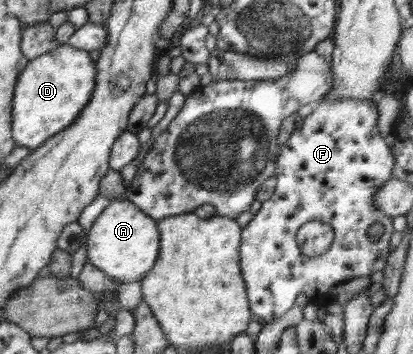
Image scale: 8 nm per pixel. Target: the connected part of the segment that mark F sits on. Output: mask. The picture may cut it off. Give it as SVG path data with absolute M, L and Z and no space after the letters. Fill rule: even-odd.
M342 99L335 101L322 100L317 103L313 112L305 117L301 129L296 129L288 137L286 144L281 147L280 155L276 159L275 179L277 179L277 187L275 187L272 197L261 204L261 208L255 213L253 219L245 225L245 243L240 243L240 266L245 267L244 282L249 283L248 302L252 303L253 315L257 315L260 322L273 321L275 317L281 317L287 309L291 309L293 301L295 301L299 295L303 296L304 302L317 303L317 301L319 301L317 295L327 295L329 291L332 291L335 285L343 284L355 278L371 276L377 271L382 271L387 265L387 258L391 252L389 250L389 240L391 234L394 232L392 224L393 218L383 213L374 203L374 199L376 198L377 191L380 190L385 182L388 182L392 178L392 172L395 170L396 158L392 154L392 145L390 141L385 140L379 134L379 130L377 129L377 117L379 117L377 103L358 99ZM313 220L319 220L330 225L334 231L334 240L325 253L309 257L301 253L295 236L302 225ZM373 223L381 223L385 229L383 236L381 236L377 242L373 242L367 235L367 229L369 229Z

